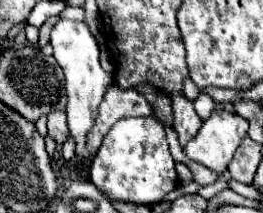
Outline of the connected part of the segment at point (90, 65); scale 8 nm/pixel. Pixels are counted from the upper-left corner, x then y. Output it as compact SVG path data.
M61 20L51 30L51 46L53 56L57 64L65 72L65 90L67 90L67 126L69 134L75 140L75 152L81 158L87 158L87 134L95 124L97 108L107 92L107 88L113 84L113 76L107 74L99 64L99 48L95 38L91 36L89 28L83 22L69 22Z

